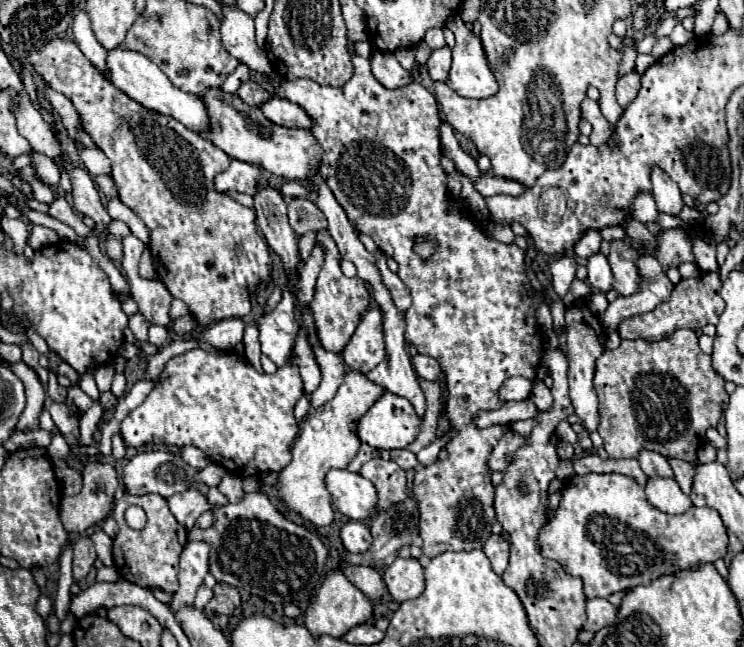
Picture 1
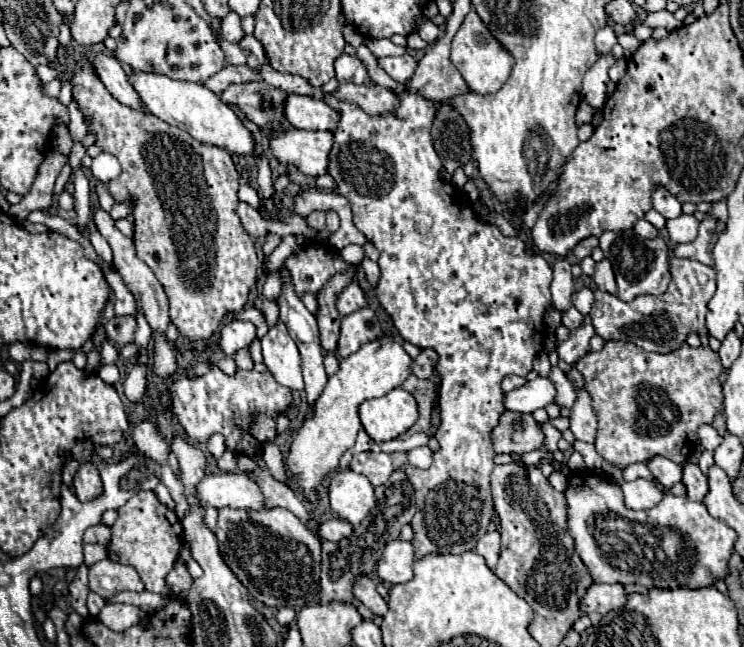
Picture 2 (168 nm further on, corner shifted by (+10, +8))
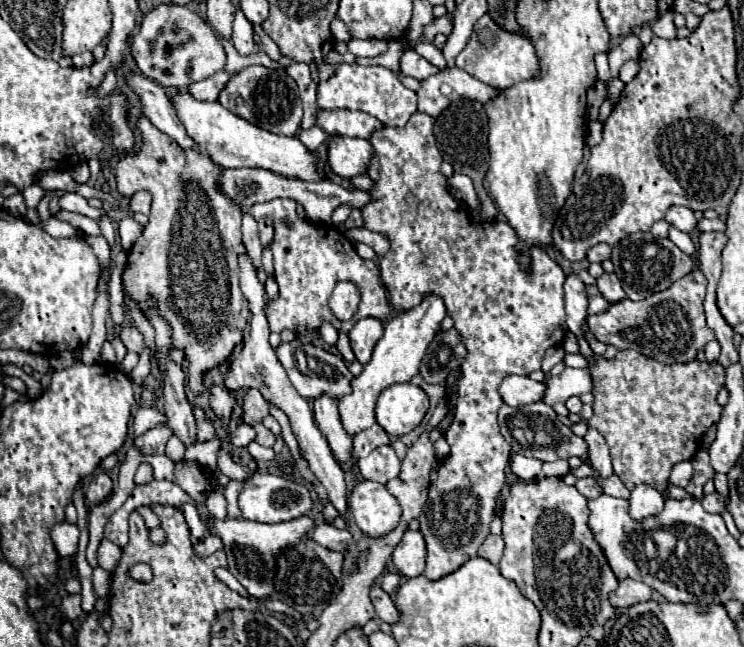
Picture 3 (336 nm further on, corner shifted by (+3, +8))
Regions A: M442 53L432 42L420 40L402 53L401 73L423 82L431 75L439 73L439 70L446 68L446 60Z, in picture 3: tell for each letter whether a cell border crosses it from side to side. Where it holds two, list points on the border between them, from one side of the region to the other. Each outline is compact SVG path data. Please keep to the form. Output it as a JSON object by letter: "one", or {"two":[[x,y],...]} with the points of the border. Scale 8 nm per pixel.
{"A":{"two":[[411,47],[425,57],[439,69]]}}

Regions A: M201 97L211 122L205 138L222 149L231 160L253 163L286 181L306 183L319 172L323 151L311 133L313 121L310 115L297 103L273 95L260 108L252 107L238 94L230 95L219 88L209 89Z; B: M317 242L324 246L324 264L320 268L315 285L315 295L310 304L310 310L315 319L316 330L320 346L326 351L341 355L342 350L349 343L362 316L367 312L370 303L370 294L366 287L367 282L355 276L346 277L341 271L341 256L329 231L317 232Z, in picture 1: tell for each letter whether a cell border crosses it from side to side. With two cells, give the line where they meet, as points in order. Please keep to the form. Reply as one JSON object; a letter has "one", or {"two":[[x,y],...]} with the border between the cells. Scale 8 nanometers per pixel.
{"A":{"two":[[259,108],[268,119],[277,124],[310,130]]},"B":"one"}

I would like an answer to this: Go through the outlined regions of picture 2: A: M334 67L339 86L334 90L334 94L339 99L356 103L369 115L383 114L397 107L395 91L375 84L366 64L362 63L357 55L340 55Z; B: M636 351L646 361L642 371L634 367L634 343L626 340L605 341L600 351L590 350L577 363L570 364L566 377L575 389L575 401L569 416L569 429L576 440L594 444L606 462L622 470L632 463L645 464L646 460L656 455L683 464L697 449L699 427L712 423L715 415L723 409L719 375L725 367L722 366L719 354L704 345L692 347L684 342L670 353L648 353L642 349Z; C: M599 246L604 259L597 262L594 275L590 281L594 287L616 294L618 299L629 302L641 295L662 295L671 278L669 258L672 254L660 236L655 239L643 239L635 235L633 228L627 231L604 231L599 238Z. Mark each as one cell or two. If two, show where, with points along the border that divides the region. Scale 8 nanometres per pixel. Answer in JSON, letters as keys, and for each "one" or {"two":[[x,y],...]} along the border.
{"A":{"two":[[375,85],[359,85],[346,82],[339,86]]},"B":{"two":[[577,363],[595,412],[594,443]]},"C":{"two":[[605,258],[609,260],[614,271],[616,294]]}}

